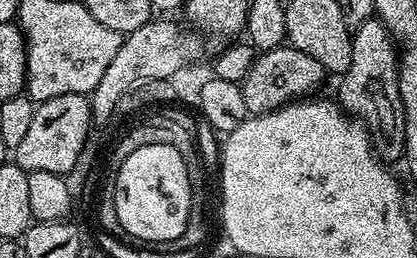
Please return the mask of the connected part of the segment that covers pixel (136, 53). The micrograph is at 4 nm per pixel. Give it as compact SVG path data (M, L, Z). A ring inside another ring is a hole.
M153 18L138 26L138 30L124 36L118 54L114 54L114 62L106 66L102 82L98 82L98 86L90 93L92 119L97 125L106 123L108 115L116 112L116 104L132 83L155 79L171 80L176 76L175 72L182 71L195 58L196 48L188 37L189 29L181 24L175 24L172 18Z

